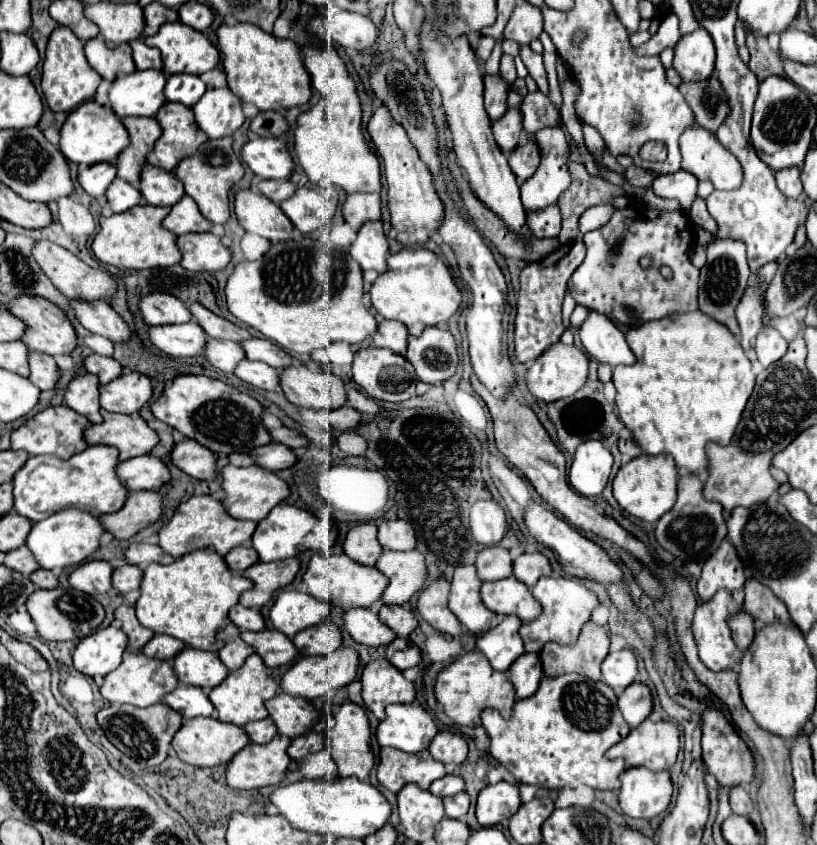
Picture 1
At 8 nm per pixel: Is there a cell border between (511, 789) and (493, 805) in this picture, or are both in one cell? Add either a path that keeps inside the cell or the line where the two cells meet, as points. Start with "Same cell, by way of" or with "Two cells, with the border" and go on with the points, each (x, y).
Same cell, by way of (502, 799)

